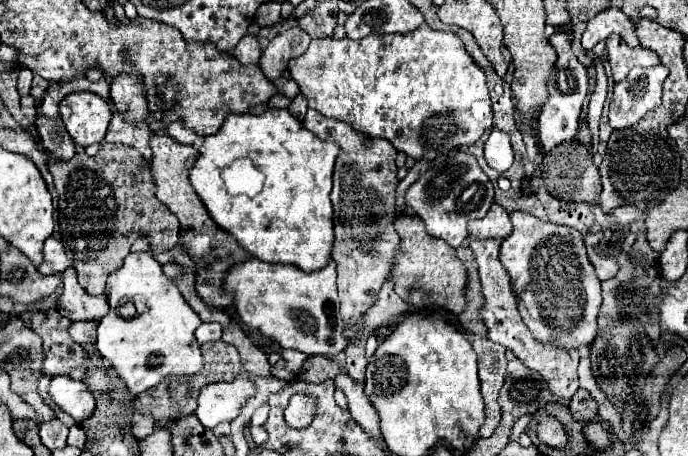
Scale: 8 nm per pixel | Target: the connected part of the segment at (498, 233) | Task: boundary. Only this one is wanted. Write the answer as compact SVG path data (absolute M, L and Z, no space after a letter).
M492 205L486 217L470 221L468 223L468 243L478 241L478 239L506 239L512 233L510 217L504 207Z

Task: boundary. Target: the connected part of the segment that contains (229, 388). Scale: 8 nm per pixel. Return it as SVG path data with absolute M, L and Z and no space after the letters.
M238 377L230 383L210 383L200 389L196 417L206 429L214 429L222 421L232 421L252 393L252 381L244 377Z

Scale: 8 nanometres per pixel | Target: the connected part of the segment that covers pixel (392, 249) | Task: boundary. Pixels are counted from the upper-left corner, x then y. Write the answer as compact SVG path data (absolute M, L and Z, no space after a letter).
M308 109L304 117L304 127L316 133L320 139L336 141L340 145L340 155L334 165L334 189L332 189L332 205L334 205L334 251L332 259L338 265L338 295L340 295L340 315L348 323L344 335L350 343L360 341L360 333L364 331L364 321L368 309L376 303L382 283L388 279L394 255L398 251L400 237L394 231L396 221L396 149L392 143L380 137L368 137L348 123L338 119L328 119L322 113Z

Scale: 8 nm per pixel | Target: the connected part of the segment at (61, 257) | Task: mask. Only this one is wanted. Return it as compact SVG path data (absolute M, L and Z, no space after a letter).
M56 237L46 239L44 243L44 261L38 267L38 271L42 275L56 275L56 273L64 273L70 267L70 261L66 257L66 251L62 247L62 243Z

